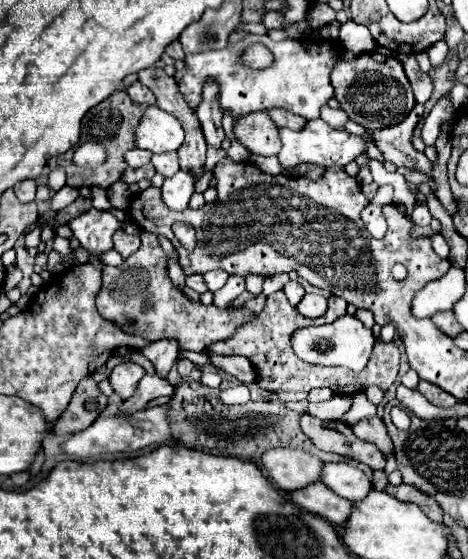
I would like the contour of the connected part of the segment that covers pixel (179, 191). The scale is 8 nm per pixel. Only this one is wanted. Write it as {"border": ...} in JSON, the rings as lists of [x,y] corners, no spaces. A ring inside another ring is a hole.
{"border":[[[178,171],[174,177],[168,177],[162,185],[162,199],[172,211],[184,211],[188,207],[192,193],[194,193],[194,179],[184,171]]]}

